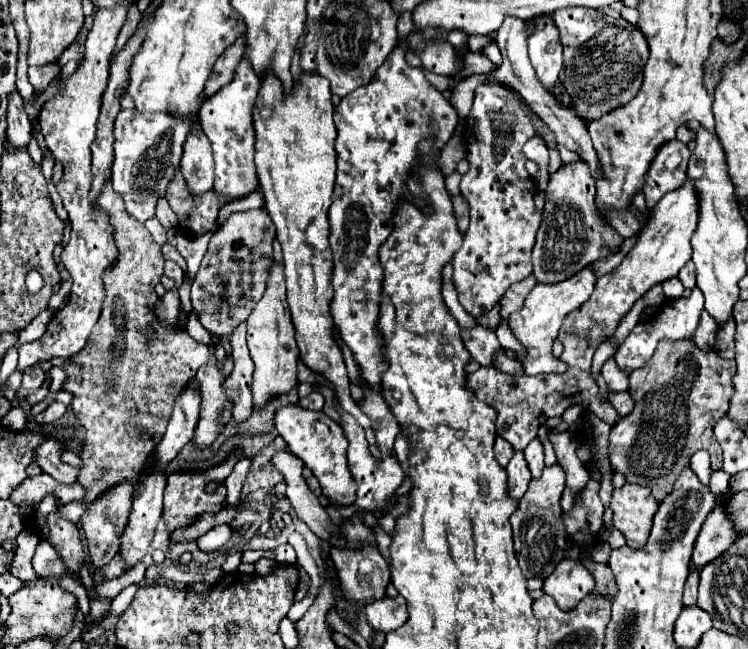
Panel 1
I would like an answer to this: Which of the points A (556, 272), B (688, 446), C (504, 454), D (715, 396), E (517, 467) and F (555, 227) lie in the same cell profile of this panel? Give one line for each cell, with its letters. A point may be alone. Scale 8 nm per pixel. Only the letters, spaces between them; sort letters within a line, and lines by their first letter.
A F
B D
C
E

